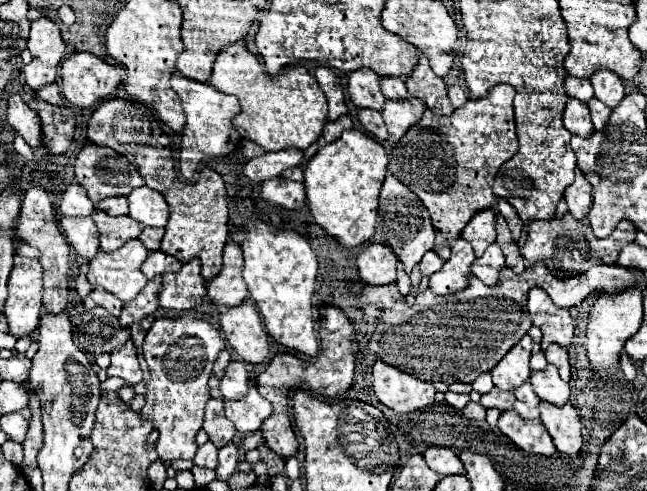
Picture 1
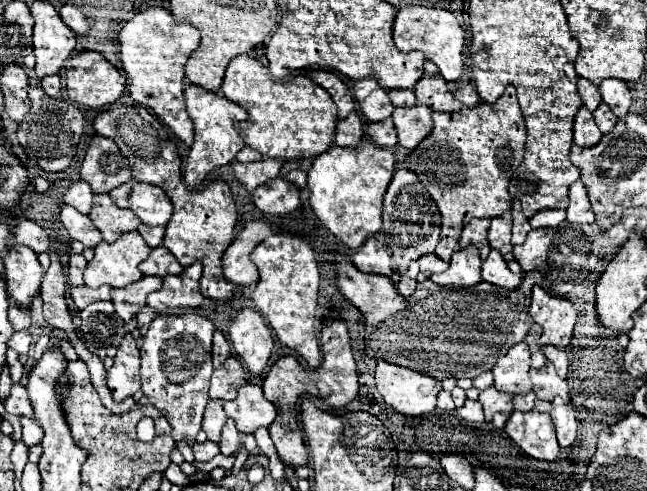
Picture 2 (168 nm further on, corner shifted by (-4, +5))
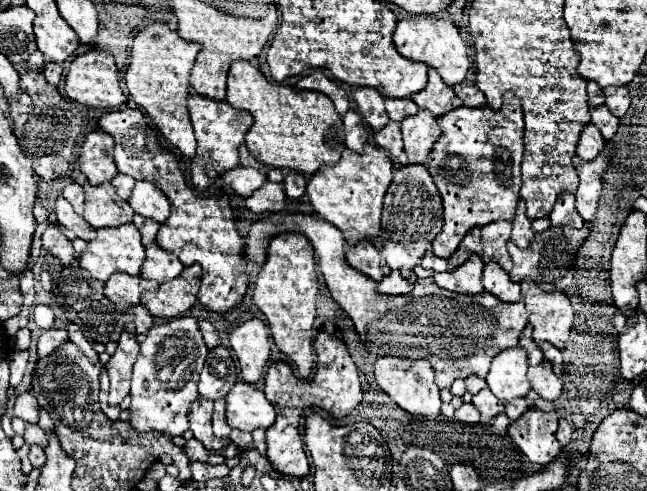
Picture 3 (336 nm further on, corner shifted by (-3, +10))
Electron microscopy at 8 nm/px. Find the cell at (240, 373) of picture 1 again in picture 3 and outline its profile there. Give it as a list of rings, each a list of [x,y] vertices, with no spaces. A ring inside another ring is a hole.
[[[216,346],[214,350],[210,350],[206,358],[206,366],[202,368],[198,392],[202,398],[220,400],[228,394],[234,382],[238,382],[238,374],[230,350],[226,346]]]

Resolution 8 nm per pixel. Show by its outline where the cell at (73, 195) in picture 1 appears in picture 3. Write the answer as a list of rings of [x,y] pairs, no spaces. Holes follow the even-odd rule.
[[[68,184],[66,188],[64,188],[64,192],[62,192],[62,196],[72,204],[72,208],[78,212],[78,214],[82,214],[84,212],[84,188],[80,186],[80,184]]]

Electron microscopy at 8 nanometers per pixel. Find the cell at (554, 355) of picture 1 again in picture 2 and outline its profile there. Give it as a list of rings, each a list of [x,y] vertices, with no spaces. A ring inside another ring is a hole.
[[[547,345],[547,347],[543,349],[543,353],[545,353],[545,357],[555,365],[559,377],[565,379],[565,377],[567,377],[567,367],[569,367],[567,353],[565,353],[563,349],[557,349],[557,347],[551,347],[551,345]]]

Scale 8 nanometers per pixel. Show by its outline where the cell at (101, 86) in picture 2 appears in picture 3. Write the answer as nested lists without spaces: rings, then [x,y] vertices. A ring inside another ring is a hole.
[[[90,50],[86,54],[76,56],[70,66],[68,66],[68,74],[66,74],[66,82],[64,82],[64,90],[66,96],[74,102],[80,102],[84,106],[92,106],[92,108],[104,108],[104,110],[114,110],[120,104],[124,104],[128,98],[122,92],[120,86],[120,78],[118,78],[118,68],[114,64],[112,54],[104,52],[104,50]]]

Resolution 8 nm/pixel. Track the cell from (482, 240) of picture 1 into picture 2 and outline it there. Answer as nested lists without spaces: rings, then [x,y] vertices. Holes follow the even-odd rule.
[[[473,219],[471,223],[465,225],[463,235],[459,239],[459,247],[467,247],[467,245],[475,245],[481,253],[481,259],[487,259],[491,247],[487,243],[487,229],[489,229],[489,219]]]

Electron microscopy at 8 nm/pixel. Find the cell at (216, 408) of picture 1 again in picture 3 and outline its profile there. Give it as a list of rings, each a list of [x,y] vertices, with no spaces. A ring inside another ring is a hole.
[[[198,398],[190,408],[190,430],[194,432],[194,438],[200,440],[208,450],[220,450],[226,448],[230,440],[220,440],[212,434],[212,412],[214,412],[214,402]]]

